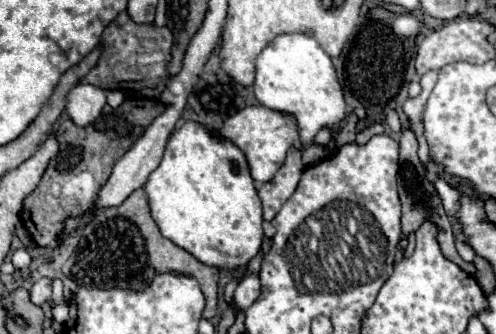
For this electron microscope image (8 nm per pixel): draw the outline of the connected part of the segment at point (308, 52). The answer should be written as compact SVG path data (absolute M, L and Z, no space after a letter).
M282 34L276 36L256 58L256 80L254 80L254 94L258 102L266 108L278 110L278 112L292 112L298 118L300 128L300 140L304 146L312 144L312 138L318 130L324 126L338 126L346 116L346 104L342 96L342 86L338 82L334 70L334 64L330 56L320 48L320 44L308 36L308 34Z

